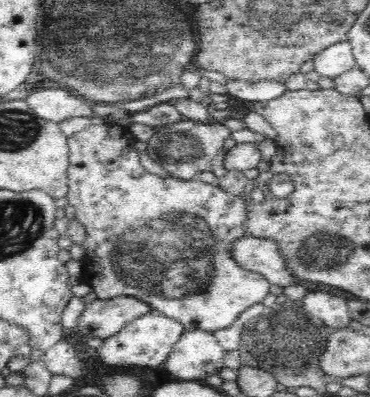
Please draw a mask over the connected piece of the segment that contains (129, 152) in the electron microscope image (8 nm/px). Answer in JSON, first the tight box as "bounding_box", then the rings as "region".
{"bounding_box":[67,123,269,332],"region":[[[118,123],[92,124],[75,132],[67,138],[69,148],[69,167],[67,170],[69,204],[75,208],[76,220],[84,225],[86,238],[83,242],[85,253],[83,256],[82,282],[93,288],[98,299],[106,300],[117,296],[132,296],[147,302],[154,312],[162,313],[183,324],[186,331],[216,332],[230,326],[234,321],[243,319],[245,311],[253,304],[261,303],[269,292],[269,280],[262,274],[244,269],[234,261],[232,248],[234,240],[246,236],[246,220],[248,214],[247,202],[242,195],[234,195],[212,184],[204,183],[199,178],[192,180],[176,179],[175,177],[162,178],[148,172],[141,163],[141,158],[133,147],[136,141],[128,126]]]}

